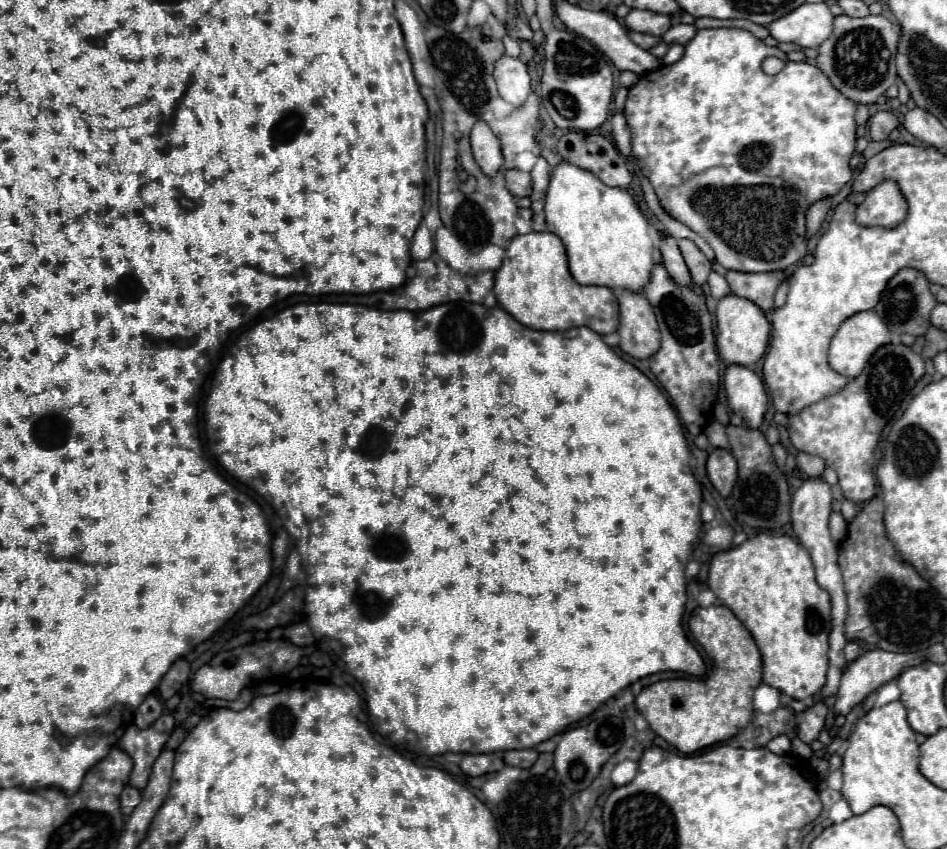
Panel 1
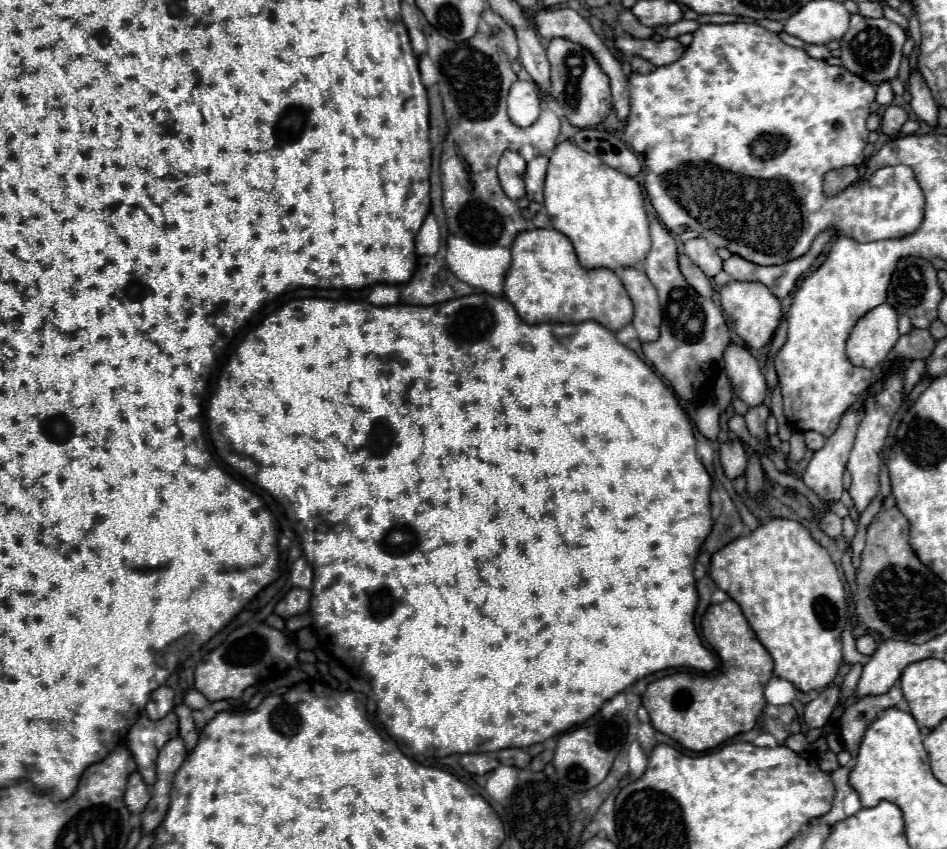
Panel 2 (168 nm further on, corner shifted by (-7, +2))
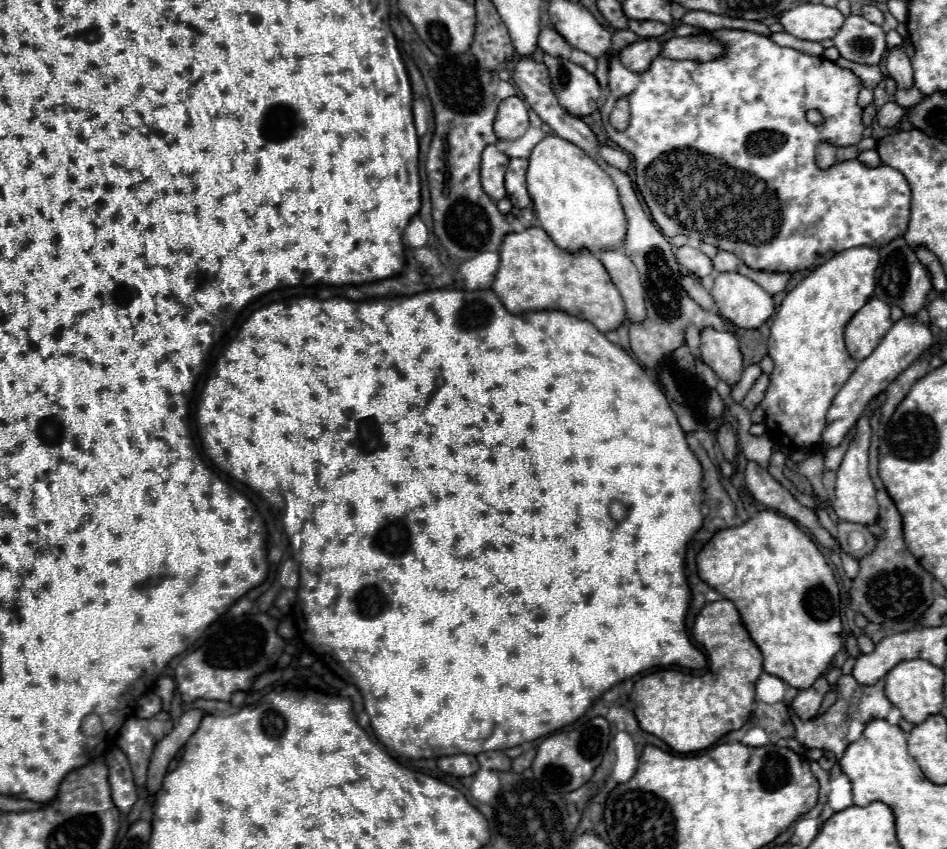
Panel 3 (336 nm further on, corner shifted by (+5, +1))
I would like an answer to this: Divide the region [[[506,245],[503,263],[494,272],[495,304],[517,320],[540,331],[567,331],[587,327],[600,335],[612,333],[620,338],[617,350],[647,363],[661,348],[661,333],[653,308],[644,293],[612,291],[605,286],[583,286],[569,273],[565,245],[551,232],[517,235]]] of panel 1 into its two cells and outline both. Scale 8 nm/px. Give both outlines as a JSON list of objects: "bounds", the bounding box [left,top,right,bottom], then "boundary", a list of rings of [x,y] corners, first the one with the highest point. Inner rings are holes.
[{"bounds":[494,232,619,335],"boundary":[[[551,232],[517,235],[506,245],[503,263],[494,272],[495,304],[517,320],[540,331],[567,331],[587,327],[600,335],[616,333],[619,307],[616,292],[605,286],[583,286],[569,273],[565,245]]]},{"bounds":[616,290,662,363],"boundary":[[[621,290],[616,297],[620,314],[617,350],[647,363],[661,348],[662,337],[653,308],[644,293]]]}]

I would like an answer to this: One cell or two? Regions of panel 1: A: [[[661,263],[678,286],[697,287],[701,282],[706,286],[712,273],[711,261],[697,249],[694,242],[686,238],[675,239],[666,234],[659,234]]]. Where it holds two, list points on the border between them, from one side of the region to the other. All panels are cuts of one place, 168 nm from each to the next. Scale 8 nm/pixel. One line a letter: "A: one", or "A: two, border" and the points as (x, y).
A: two, border (677, 239), (676, 243), (694, 285)

